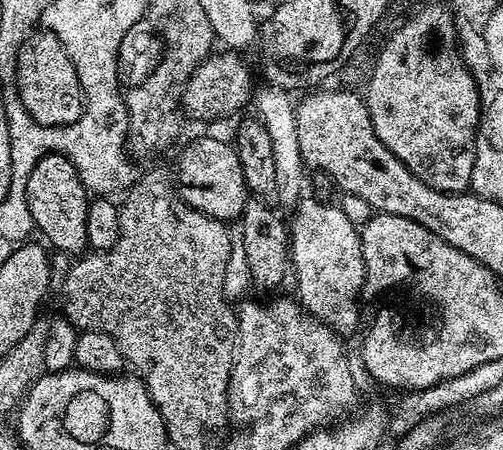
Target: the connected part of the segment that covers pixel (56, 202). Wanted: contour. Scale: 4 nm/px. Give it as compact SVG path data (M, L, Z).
M52 152L36 163L27 181L27 201L36 230L39 233L41 231L57 250L77 255L88 248L89 192L68 157L62 153Z

